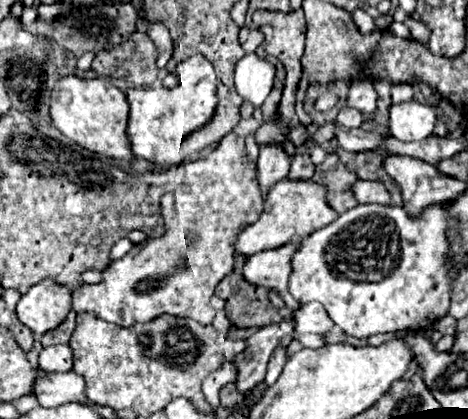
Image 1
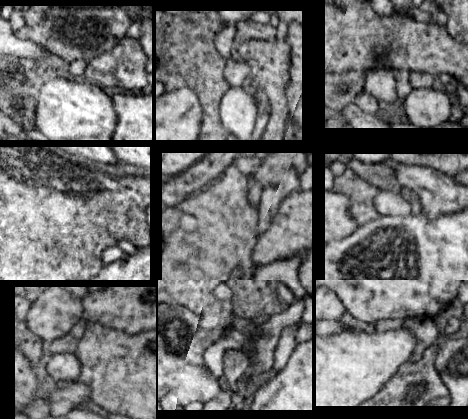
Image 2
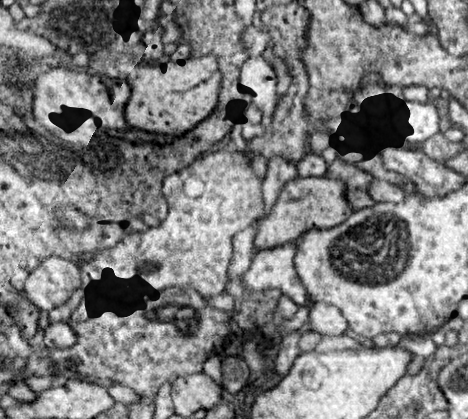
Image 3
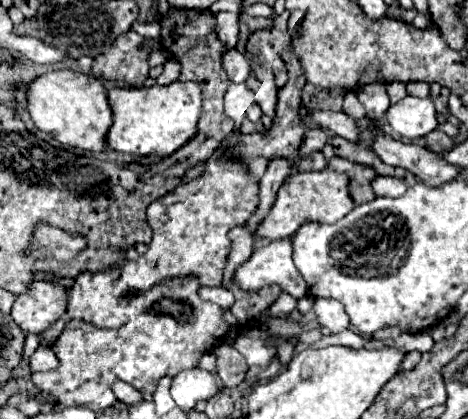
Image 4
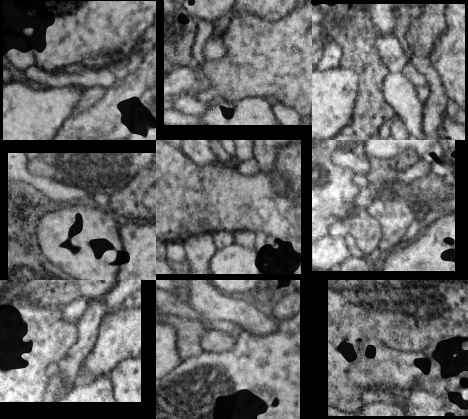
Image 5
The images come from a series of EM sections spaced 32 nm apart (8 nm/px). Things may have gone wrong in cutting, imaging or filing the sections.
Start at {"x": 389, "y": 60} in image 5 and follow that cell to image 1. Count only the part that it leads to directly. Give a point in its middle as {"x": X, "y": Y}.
{"x": 250, "y": 40}

